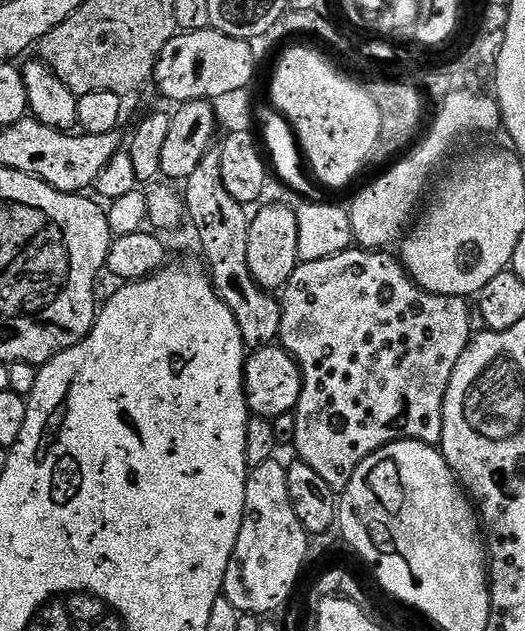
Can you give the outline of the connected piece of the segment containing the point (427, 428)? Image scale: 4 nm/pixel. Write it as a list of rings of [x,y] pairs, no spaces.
[[[350,247],[345,249],[339,255],[331,255],[327,259],[315,259],[314,261],[301,261],[297,266],[297,270],[291,275],[291,279],[287,279],[283,292],[280,294],[281,302],[281,336],[279,344],[281,348],[297,360],[297,365],[301,368],[301,394],[299,395],[299,403],[295,410],[295,439],[293,440],[292,448],[297,449],[296,456],[303,463],[307,463],[307,467],[312,467],[326,483],[332,487],[337,494],[345,492],[347,483],[351,483],[351,475],[355,475],[355,471],[359,467],[359,463],[363,463],[363,459],[367,459],[375,451],[379,451],[384,445],[390,445],[393,441],[421,441],[425,445],[434,447],[440,446],[441,432],[443,431],[443,403],[447,395],[447,387],[451,383],[451,375],[455,371],[455,363],[459,363],[459,355],[463,355],[463,351],[469,346],[471,334],[474,332],[473,325],[469,322],[469,309],[471,313],[471,305],[466,298],[463,297],[448,297],[447,295],[439,295],[438,293],[428,293],[426,289],[421,289],[416,285],[409,272],[405,270],[405,266],[401,264],[396,256],[392,257],[392,252],[389,251],[370,251],[360,247]]]

